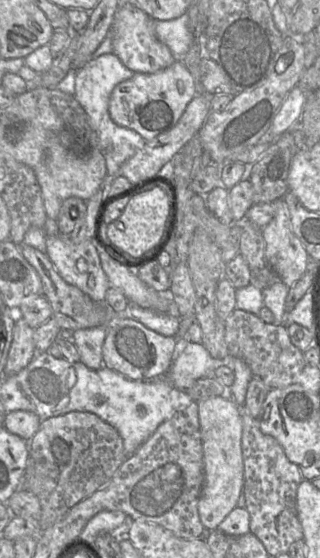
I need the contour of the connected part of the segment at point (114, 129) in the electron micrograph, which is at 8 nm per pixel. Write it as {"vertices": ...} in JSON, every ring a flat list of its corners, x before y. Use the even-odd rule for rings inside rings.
{"vertices":[[105,53,93,58,77,70,75,75,74,97,87,114,91,130,97,136,97,149,105,158,105,182,120,176,120,167,141,149,146,141,136,131,117,125,109,114,109,99,119,83,133,77,135,72,128,69,114,53]]}

